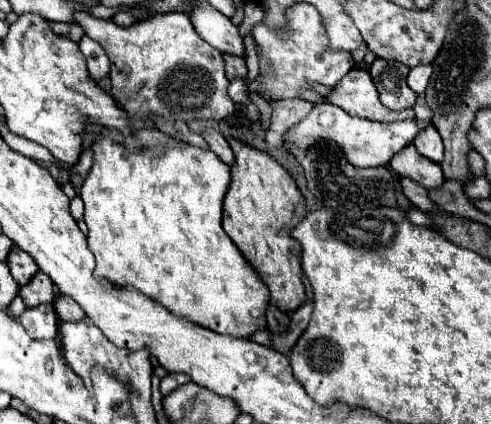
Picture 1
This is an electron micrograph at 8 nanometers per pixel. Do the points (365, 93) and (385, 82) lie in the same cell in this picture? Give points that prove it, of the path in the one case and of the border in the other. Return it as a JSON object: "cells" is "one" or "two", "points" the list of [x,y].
{"cells":"two","points":[[369,71],[372,82],[378,91],[380,102],[388,110],[412,109]]}

